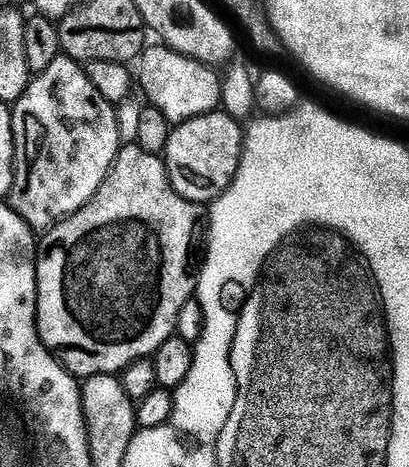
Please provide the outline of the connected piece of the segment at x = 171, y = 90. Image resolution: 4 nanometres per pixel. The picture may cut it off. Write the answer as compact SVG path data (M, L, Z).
M145 46L144 54L138 60L138 87L148 94L147 102L158 108L170 124L179 125L185 119L206 115L221 106L222 79L213 68L204 66L188 55L171 51L169 47L155 46Z

